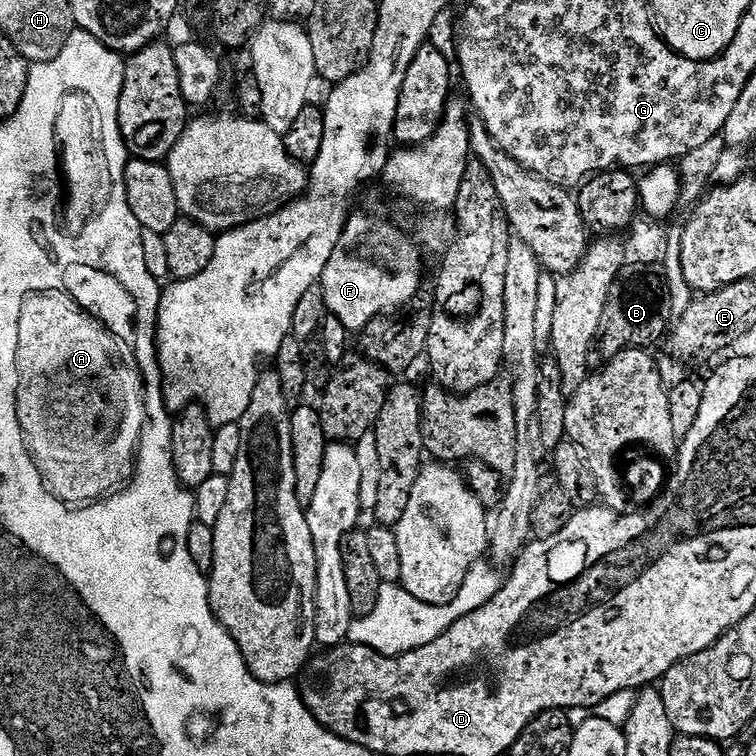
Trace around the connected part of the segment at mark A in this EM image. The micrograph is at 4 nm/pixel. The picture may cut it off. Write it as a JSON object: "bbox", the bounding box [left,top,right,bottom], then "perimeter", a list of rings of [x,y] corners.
{"bbox":[16,290,146,506],"perimeter":[[[45,290],[25,299],[18,318],[16,365],[20,370],[20,420],[24,420],[24,432],[28,432],[28,444],[32,444],[36,460],[44,468],[48,491],[69,506],[87,506],[127,485],[136,467],[140,437],[146,427],[144,384],[130,365],[116,361],[115,354],[108,349],[107,335],[91,311],[64,290]]]}

